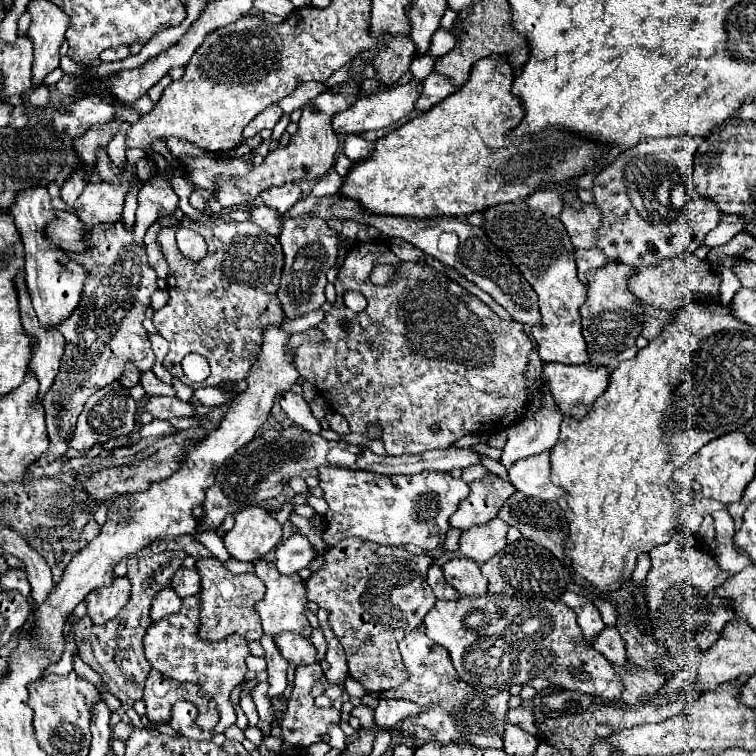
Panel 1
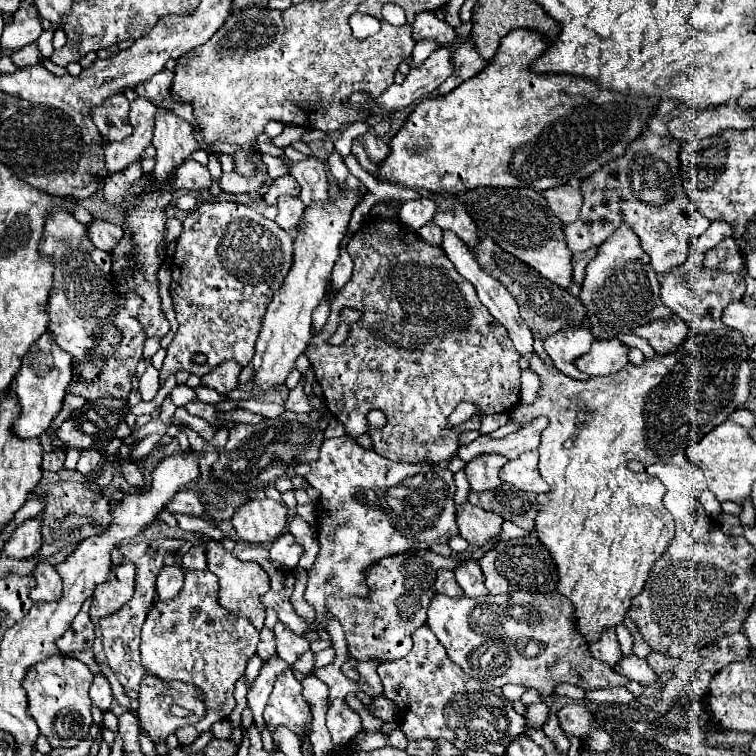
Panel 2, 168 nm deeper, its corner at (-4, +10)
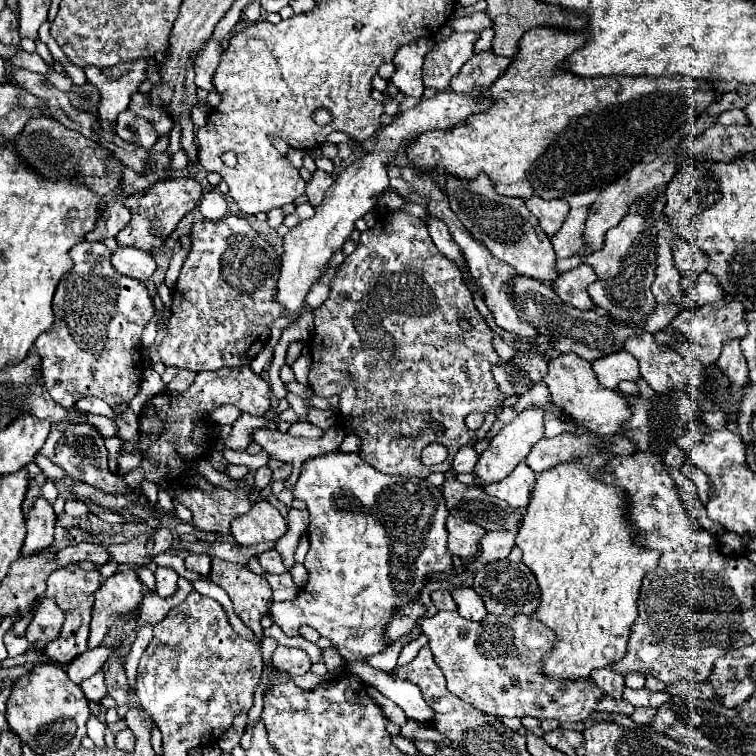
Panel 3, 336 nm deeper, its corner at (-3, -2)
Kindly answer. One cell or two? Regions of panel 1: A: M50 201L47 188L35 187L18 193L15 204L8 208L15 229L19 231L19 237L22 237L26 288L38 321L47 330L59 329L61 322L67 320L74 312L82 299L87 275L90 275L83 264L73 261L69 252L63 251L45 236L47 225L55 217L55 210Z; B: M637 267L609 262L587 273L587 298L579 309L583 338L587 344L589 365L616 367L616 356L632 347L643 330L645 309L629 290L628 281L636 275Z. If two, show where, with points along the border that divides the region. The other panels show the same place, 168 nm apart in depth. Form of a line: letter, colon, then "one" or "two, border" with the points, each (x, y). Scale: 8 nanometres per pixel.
A: one
B: one

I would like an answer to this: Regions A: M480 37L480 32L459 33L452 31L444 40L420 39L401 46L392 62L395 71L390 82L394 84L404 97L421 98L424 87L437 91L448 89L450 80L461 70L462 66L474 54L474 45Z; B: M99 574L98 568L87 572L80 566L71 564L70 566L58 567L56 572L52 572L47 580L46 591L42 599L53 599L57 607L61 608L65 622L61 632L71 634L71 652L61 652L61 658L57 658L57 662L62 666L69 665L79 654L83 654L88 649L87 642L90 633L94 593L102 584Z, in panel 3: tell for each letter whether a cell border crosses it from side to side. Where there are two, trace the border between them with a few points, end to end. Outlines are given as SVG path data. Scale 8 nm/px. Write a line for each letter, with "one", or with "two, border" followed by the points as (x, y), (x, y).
A: two, border (434, 39), (424, 54), (421, 65), (424, 86)
B: one

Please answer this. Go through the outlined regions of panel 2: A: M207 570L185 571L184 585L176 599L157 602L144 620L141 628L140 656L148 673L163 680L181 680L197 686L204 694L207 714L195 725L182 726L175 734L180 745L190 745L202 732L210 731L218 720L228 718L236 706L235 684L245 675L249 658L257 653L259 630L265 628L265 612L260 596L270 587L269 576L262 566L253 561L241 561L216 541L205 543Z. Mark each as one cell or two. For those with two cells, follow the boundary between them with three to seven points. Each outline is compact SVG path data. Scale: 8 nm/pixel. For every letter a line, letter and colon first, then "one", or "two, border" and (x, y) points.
A: two, border (207, 570), (217, 579), (217, 601), (231, 613), (244, 616), (258, 631)

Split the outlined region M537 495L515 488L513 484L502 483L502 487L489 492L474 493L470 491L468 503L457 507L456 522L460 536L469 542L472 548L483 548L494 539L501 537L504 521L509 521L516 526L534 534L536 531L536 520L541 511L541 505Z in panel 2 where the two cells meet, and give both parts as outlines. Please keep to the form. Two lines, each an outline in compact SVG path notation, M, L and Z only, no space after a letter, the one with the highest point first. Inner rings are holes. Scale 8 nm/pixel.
M502 483L502 487L489 492L474 493L470 491L468 503L483 510L495 512L505 521L534 534L536 520L541 511L537 495L515 488L513 484Z
M473 504L457 507L456 522L460 536L472 548L483 548L501 537L504 518Z

